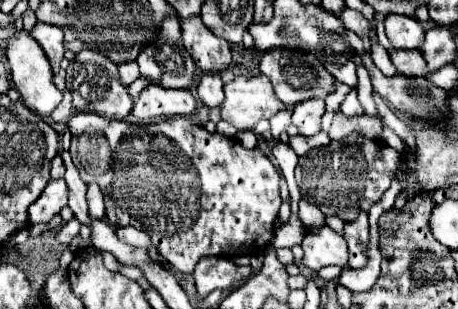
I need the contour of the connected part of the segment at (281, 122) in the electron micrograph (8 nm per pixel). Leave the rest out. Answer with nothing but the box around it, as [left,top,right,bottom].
[270,109,292,139]

